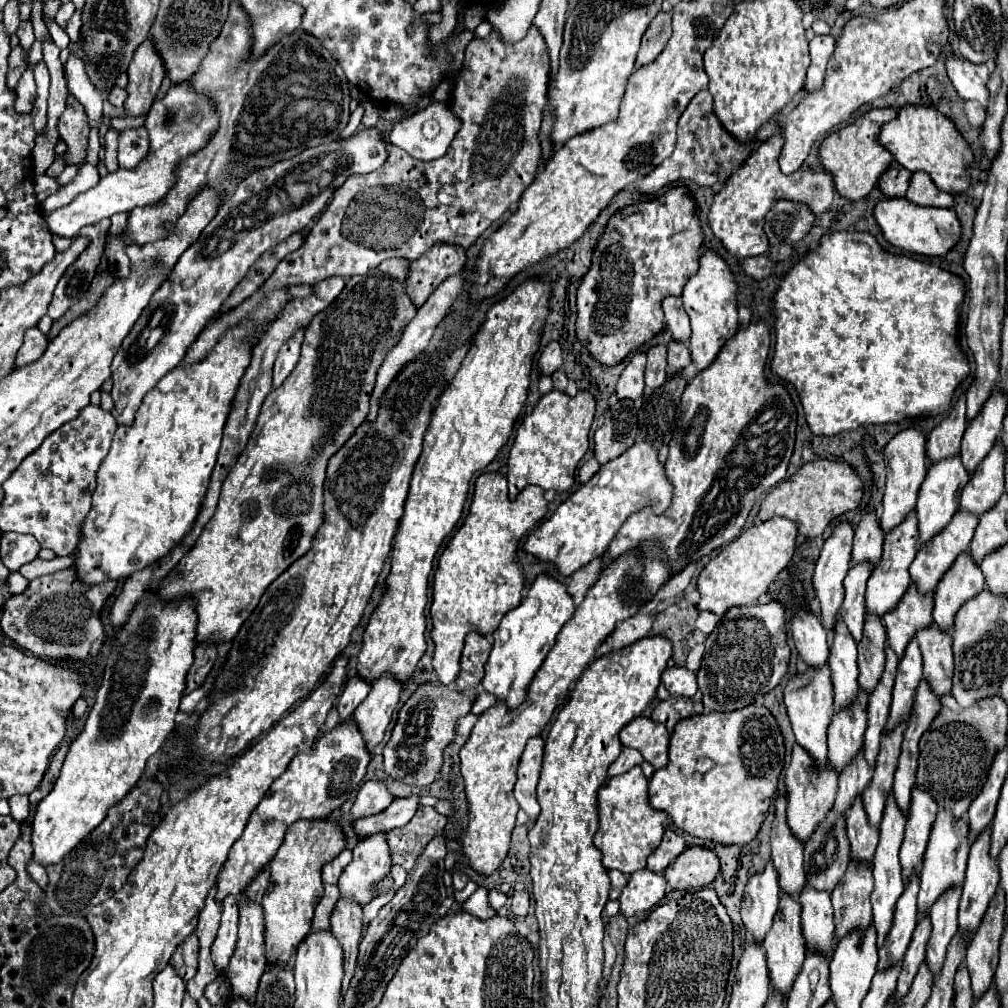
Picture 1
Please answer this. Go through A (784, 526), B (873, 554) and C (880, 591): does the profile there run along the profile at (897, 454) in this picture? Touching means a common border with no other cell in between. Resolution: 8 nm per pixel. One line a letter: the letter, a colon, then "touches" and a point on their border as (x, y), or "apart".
A: apart
B: touches (879, 523)
C: touches (901, 522)

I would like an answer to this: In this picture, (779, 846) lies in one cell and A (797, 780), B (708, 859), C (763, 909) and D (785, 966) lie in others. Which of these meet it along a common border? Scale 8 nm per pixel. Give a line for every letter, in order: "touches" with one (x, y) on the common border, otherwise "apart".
A: touches (788, 824)
B: apart
C: touches (776, 877)
D: touches (789, 895)

